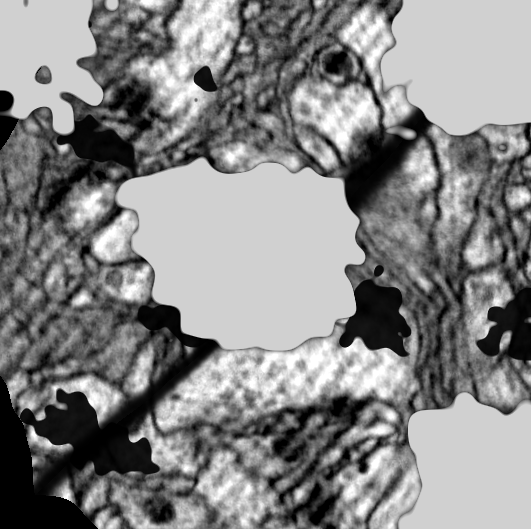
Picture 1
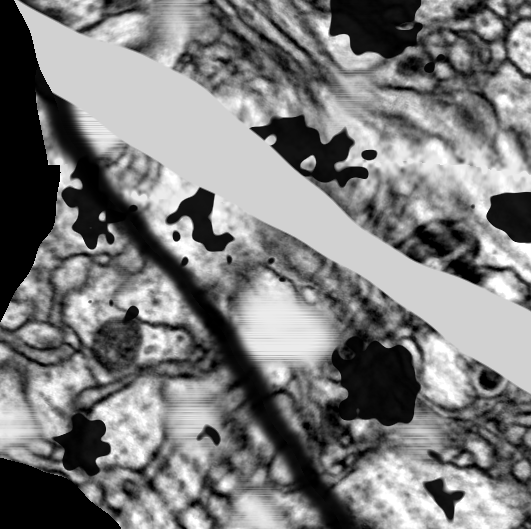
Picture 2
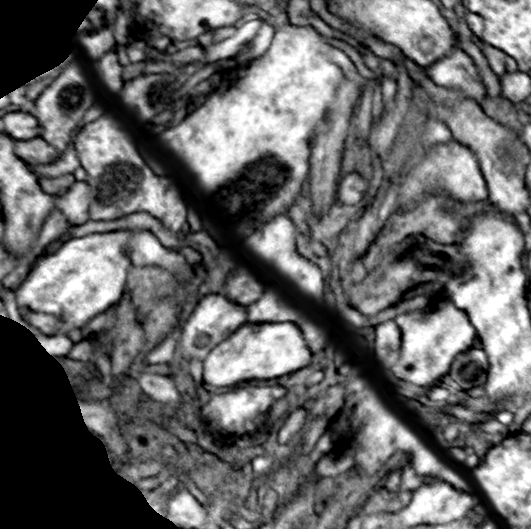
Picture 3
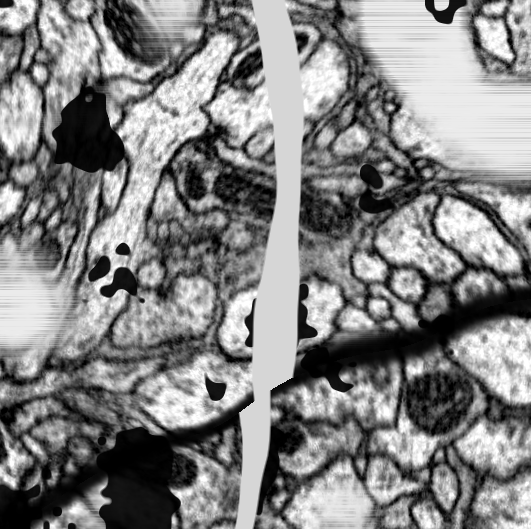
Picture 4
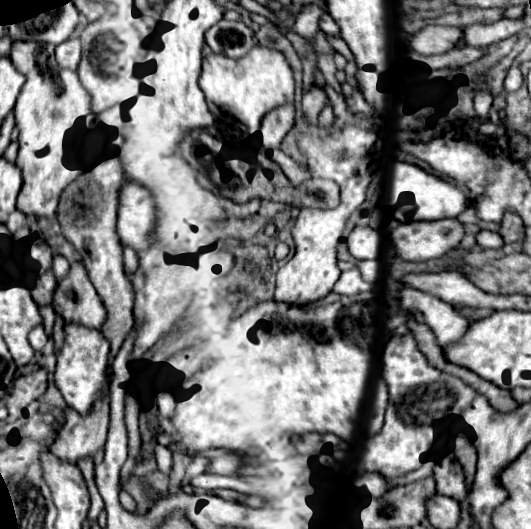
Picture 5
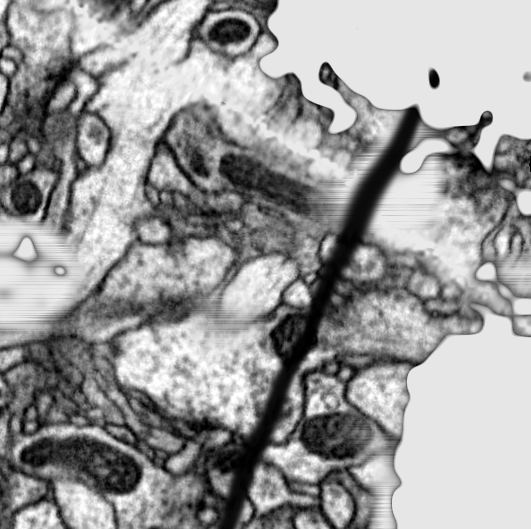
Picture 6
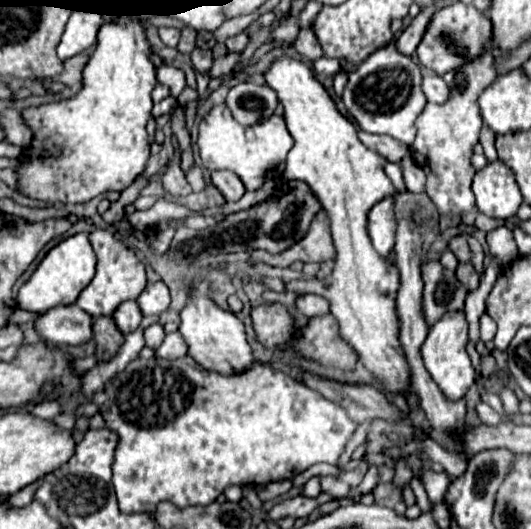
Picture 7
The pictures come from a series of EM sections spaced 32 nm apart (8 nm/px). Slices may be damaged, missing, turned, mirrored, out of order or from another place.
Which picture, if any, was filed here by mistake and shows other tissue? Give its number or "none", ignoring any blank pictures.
none

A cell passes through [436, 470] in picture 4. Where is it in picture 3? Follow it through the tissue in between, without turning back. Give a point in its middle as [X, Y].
[32, 151]

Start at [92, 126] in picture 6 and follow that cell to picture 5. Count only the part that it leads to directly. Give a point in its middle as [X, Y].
[138, 217]

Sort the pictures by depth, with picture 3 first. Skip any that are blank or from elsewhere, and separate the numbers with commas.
3, 1, 5, 2, 7, 4, 6

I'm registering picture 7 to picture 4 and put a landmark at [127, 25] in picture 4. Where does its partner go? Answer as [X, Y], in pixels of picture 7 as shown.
[392, 86]

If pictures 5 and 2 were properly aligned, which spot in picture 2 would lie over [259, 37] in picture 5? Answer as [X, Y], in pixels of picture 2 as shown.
[481, 399]

